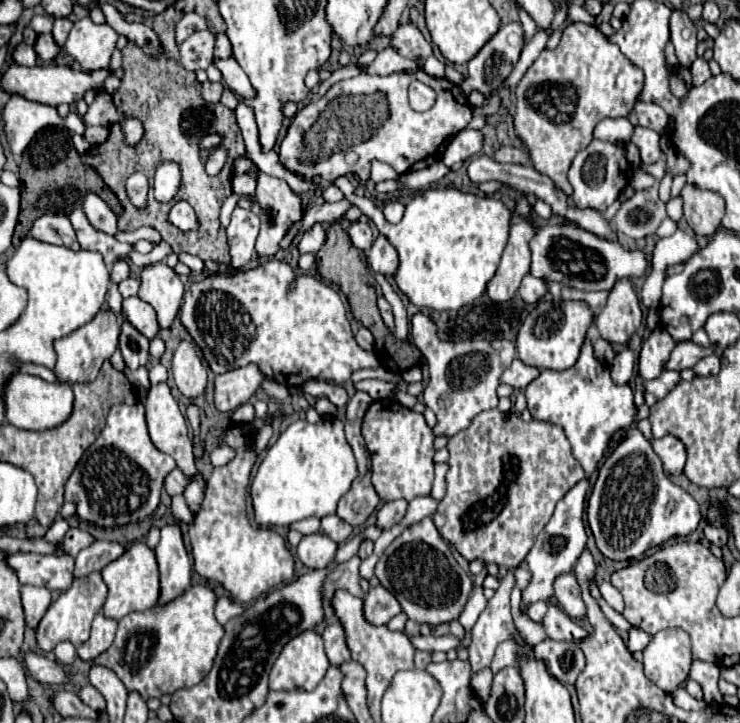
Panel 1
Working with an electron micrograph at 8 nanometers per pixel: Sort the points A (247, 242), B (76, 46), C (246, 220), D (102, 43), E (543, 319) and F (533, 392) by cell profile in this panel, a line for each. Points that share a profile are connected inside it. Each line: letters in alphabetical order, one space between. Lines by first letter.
A C
B D
E
F

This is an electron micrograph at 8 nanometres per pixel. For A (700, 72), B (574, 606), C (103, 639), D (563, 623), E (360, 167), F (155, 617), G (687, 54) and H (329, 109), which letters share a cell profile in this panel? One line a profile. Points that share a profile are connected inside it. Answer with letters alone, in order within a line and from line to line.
A
B
C
D
E H
F
G

